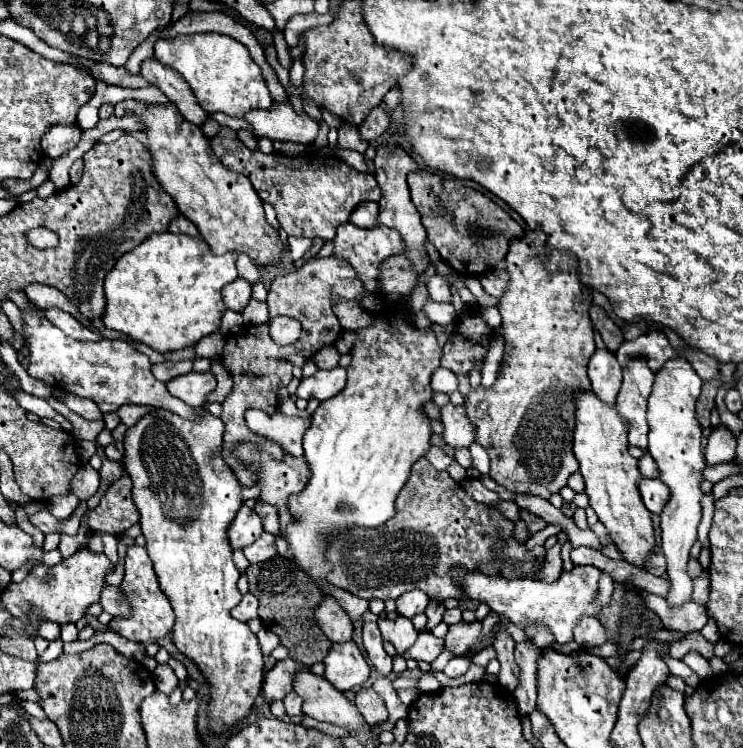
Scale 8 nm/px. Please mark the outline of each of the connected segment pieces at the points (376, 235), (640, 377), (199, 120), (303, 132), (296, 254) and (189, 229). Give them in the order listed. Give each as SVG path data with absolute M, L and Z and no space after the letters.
M346 222L346 224L342 224L342 228L338 228L336 238L334 238L334 254L346 258L354 266L354 270L358 272L360 280L366 286L368 296L378 294L378 282L376 282L378 280L378 264L384 258L388 258L392 254L398 254L398 252L402 252L402 240L400 240L398 232L394 232L392 228L376 226L376 228L364 230L364 228L356 228L354 224Z
M632 360L624 368L624 382L616 398L616 408L628 420L628 442L642 450L648 448L646 404L652 392L654 372L646 368L646 360Z
M150 58L142 62L142 72L140 72L150 84L158 86L180 110L180 114L196 124L202 126L208 118L208 114L200 108L194 92L190 90L190 86L186 84L186 80L182 80L182 76L178 76L178 72L174 72L172 68L166 68L164 64L160 64L158 60Z
M274 102L270 110L250 110L244 114L244 120L252 126L252 134L256 138L290 140L300 144L312 144L318 134L318 122L308 114L296 114L290 106Z
M288 238L288 256L292 262L296 262L298 258L304 256L304 252L308 252L312 246L312 240L302 240L302 238Z
M178 214L178 216L170 222L170 228L168 228L168 230L174 232L174 234L184 232L184 234L190 234L190 236L200 236L200 234L198 234L198 228L196 228L188 218L184 218L182 214Z

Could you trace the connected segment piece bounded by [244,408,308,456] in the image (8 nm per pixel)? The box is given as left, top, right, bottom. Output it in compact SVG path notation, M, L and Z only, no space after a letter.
M246 410L244 414L246 426L266 438L272 440L276 444L280 444L284 448L286 454L290 456L302 456L302 436L308 430L308 422L298 418L298 416L286 416L280 410L276 410L274 414L268 414L264 410Z

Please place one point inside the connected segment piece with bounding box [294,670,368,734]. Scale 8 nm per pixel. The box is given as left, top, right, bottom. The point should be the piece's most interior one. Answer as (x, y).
(322, 701)

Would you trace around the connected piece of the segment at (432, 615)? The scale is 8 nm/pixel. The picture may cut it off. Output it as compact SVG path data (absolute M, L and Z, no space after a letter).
M430 600L430 604L428 604L428 608L426 608L426 616L428 616L428 624L426 624L426 628L428 630L432 630L436 624L440 624L442 622L442 614L444 614L444 606L442 606L442 602L440 600Z

